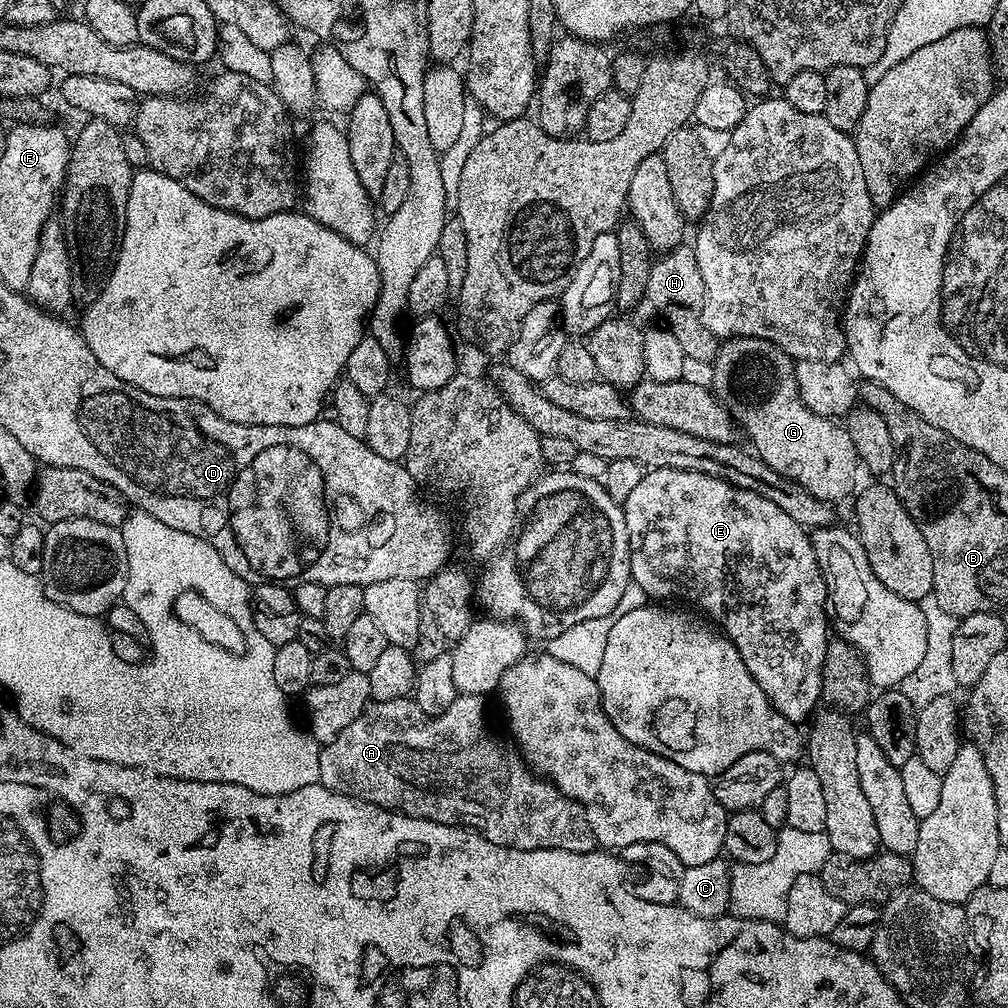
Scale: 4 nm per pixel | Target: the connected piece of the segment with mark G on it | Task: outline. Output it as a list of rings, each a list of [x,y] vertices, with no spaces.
[[[734,336],[717,347],[710,368],[712,395],[723,404],[739,431],[748,435],[751,451],[770,470],[798,482],[802,490],[819,500],[837,502],[853,495],[858,469],[854,442],[839,423],[814,414],[804,405],[793,357],[765,340]]]

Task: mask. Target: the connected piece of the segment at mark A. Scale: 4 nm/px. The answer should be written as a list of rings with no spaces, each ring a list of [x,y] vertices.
[[[457,694],[454,702],[450,702],[450,706],[446,710],[442,710],[442,714],[437,716],[428,716],[421,708],[415,707],[411,699],[391,700],[390,702],[377,700],[369,703],[364,713],[358,718],[354,718],[354,722],[350,722],[350,726],[346,726],[346,730],[342,730],[342,734],[338,734],[338,738],[334,738],[334,742],[321,747],[320,761],[318,762],[319,783],[325,784],[326,787],[338,794],[346,794],[356,800],[365,800],[371,804],[377,804],[380,808],[399,809],[405,816],[413,816],[419,820],[429,820],[439,824],[455,824],[461,828],[479,832],[480,835],[498,846],[517,848],[518,850],[597,851],[598,845],[594,838],[594,830],[590,830],[590,822],[586,822],[586,814],[580,803],[577,800],[571,800],[568,796],[563,796],[550,781],[545,780],[543,776],[536,775],[525,764],[523,756],[515,747],[509,746],[507,748],[506,745],[496,741],[495,734],[488,732],[488,724],[484,721],[484,703],[486,703],[485,697]]]

